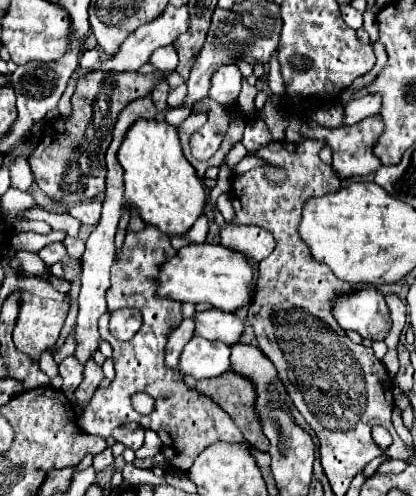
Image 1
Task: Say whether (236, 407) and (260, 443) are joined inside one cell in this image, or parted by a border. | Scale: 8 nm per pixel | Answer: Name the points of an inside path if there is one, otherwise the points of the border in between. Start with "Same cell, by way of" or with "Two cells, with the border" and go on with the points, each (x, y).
Same cell, by way of (255, 422)

